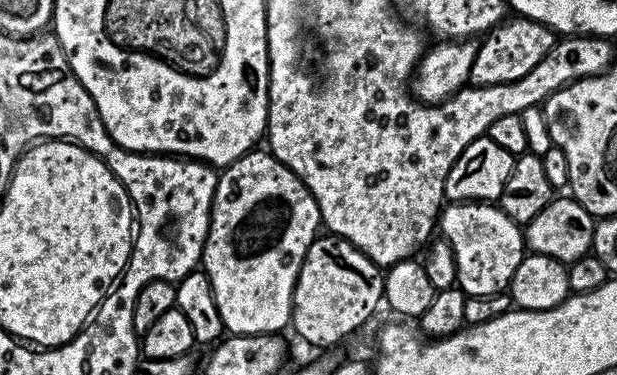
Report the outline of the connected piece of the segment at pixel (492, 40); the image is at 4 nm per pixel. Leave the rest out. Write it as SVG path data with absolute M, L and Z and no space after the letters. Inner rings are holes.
M521 16L503 20L478 42L476 60L472 60L470 82L475 87L508 84L528 76L544 56L554 47L555 31L531 18ZM511 21L511 22L510 22Z

